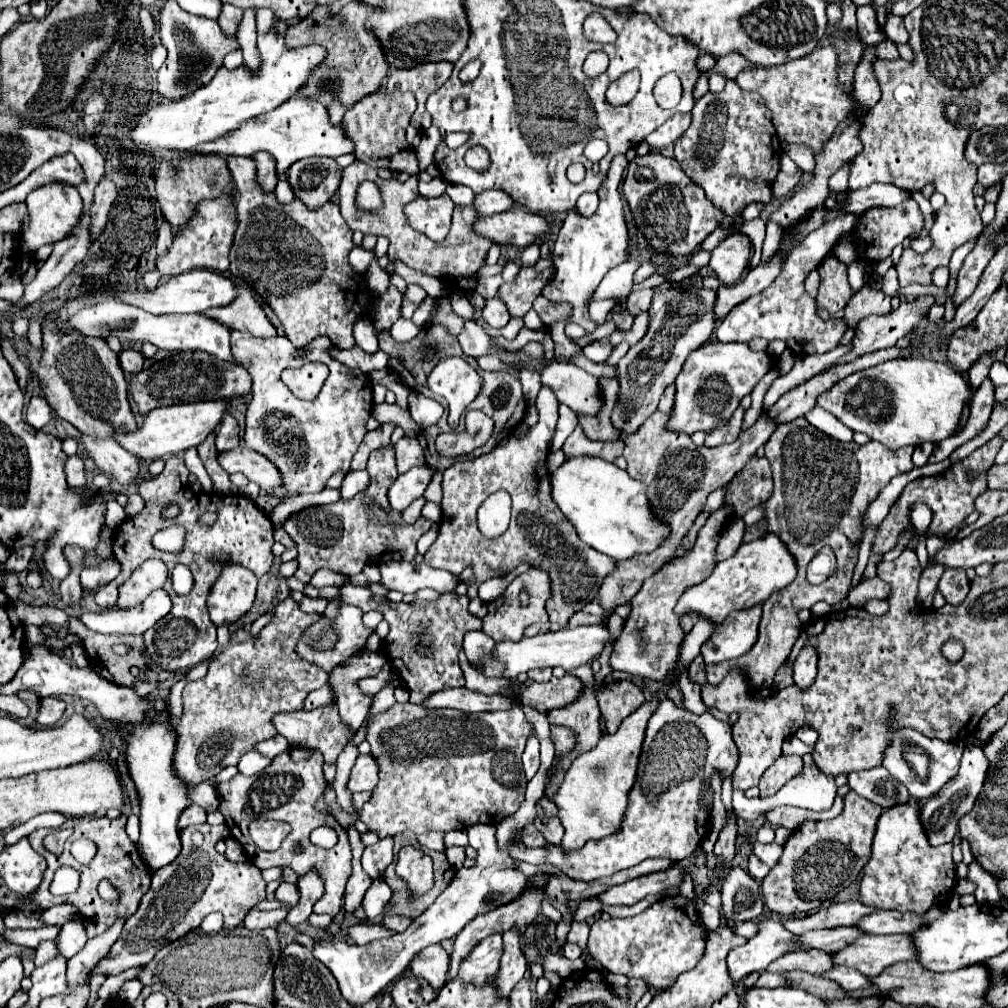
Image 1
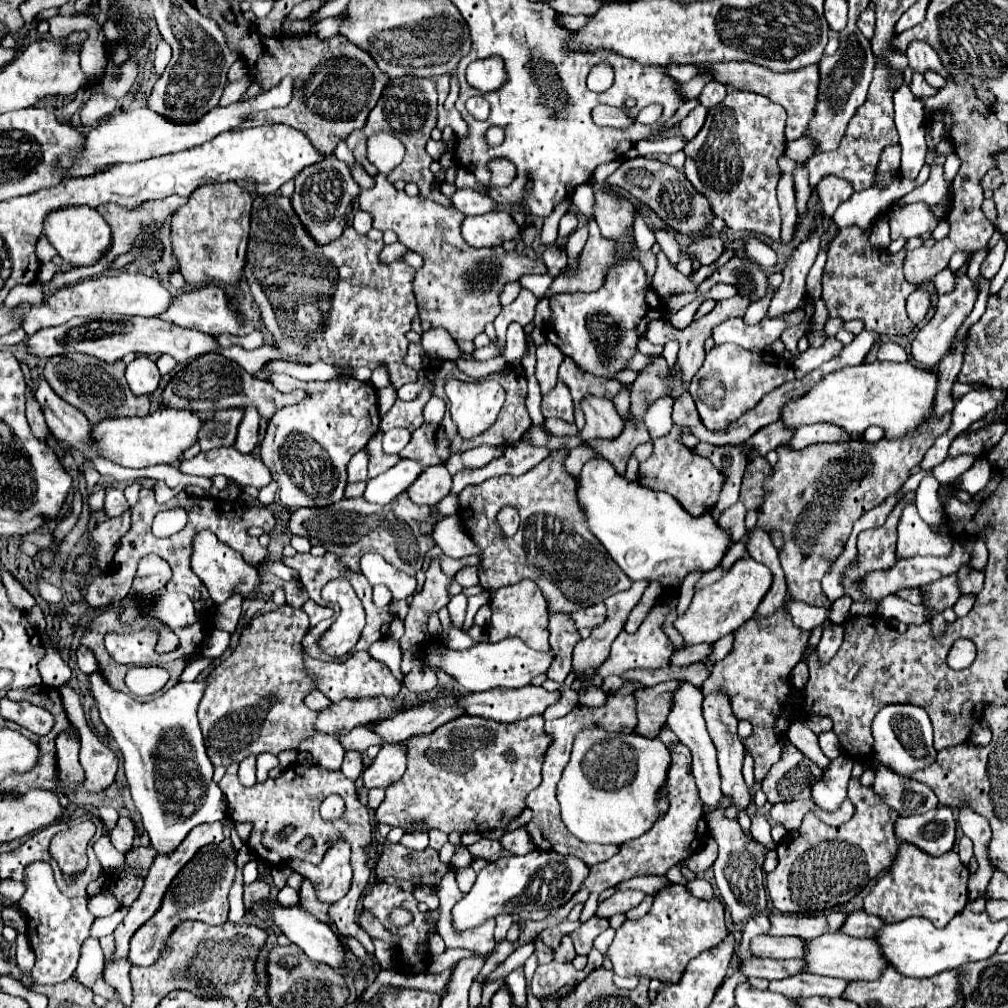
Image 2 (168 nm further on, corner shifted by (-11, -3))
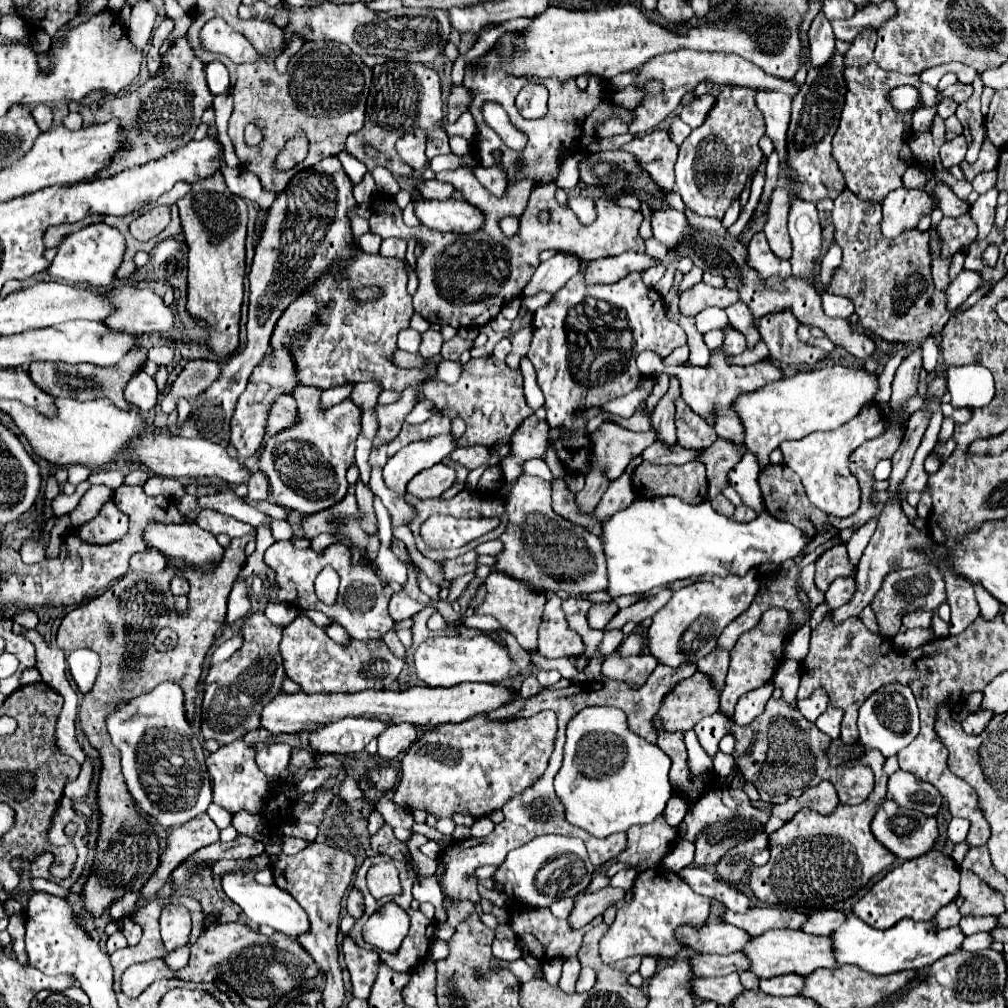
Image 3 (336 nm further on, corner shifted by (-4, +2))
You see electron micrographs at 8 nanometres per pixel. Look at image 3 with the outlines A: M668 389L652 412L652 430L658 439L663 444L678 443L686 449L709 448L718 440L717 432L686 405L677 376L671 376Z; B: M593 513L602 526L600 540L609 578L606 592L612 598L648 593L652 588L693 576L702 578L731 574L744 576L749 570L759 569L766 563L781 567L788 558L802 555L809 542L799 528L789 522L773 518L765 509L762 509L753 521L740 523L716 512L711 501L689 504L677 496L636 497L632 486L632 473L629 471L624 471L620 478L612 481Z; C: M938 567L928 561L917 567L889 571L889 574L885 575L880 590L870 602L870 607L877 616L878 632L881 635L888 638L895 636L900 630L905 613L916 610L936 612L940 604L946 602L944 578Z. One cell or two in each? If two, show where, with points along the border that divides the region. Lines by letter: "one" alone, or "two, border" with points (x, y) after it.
A: two, border (680, 397), (674, 401), (675, 412), (673, 420), (676, 427), (676, 442)
B: two, border (635, 496), (625, 507), (607, 516), (600, 523)
C: one

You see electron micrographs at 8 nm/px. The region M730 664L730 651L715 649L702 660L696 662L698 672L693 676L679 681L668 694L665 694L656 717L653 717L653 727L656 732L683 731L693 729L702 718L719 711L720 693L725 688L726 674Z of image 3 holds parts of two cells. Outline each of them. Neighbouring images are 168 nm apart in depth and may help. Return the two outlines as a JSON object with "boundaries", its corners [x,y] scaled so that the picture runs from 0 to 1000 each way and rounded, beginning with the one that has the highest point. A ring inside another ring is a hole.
{"boundaries":[[[[709,644],[696,655],[690,657],[692,666],[702,670],[709,685],[716,688],[719,683],[720,669],[724,659],[724,646],[714,646]]],[[[695,666],[689,667],[688,671],[675,675],[667,685],[664,685],[663,688],[660,688],[651,711],[648,711],[648,721],[651,721],[652,727],[656,725],[678,725],[679,727],[688,723],[696,712],[711,707],[713,698],[714,688],[703,676],[702,670]]]]}

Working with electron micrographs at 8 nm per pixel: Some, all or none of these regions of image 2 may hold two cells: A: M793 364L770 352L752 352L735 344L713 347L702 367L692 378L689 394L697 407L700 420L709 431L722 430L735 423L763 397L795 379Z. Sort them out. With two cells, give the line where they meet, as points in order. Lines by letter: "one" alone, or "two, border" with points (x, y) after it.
A: one

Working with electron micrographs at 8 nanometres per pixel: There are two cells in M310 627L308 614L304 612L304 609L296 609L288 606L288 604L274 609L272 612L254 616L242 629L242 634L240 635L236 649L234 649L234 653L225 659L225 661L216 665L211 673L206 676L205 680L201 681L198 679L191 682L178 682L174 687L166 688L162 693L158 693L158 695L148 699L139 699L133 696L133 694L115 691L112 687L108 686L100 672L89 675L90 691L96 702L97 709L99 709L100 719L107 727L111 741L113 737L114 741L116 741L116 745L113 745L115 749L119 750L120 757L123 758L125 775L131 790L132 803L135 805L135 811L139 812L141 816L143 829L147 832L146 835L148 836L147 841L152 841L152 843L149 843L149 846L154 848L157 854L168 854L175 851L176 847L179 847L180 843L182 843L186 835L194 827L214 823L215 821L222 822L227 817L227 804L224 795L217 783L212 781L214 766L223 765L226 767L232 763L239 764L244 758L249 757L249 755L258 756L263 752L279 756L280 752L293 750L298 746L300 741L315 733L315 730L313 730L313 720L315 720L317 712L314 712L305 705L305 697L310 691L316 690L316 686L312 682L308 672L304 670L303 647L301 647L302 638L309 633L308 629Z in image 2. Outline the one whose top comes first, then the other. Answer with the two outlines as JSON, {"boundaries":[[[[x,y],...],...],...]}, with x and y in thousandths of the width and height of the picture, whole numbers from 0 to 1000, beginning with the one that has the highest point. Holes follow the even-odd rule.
{"boundaries":[[[[281,600],[270,607],[250,612],[240,624],[232,648],[214,660],[204,671],[205,682],[195,701],[196,715],[203,733],[205,748],[211,760],[238,757],[247,749],[265,746],[277,750],[278,746],[291,744],[298,735],[308,731],[314,706],[303,699],[304,688],[313,681],[302,665],[300,633],[307,628],[306,609],[302,604]]],[[[99,667],[88,670],[90,689],[98,703],[99,713],[106,721],[110,735],[115,735],[114,743],[122,752],[124,769],[130,784],[131,797],[138,806],[146,834],[156,847],[174,844],[185,828],[195,819],[219,814],[225,811],[222,789],[211,774],[212,760],[205,748],[203,733],[196,715],[195,701],[205,682],[203,675],[177,677],[161,688],[147,693],[138,693],[132,688],[114,686],[108,682]]]]}

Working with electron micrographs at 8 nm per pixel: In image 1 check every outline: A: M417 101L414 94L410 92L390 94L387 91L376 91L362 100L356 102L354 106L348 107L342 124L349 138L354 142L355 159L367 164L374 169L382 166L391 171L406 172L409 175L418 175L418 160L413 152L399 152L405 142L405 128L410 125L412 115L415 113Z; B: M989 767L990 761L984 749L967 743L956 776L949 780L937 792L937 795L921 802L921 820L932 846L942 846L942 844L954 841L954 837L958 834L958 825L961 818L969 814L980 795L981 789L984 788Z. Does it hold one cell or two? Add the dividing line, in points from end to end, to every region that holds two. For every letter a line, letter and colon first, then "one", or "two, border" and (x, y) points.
A: one
B: one

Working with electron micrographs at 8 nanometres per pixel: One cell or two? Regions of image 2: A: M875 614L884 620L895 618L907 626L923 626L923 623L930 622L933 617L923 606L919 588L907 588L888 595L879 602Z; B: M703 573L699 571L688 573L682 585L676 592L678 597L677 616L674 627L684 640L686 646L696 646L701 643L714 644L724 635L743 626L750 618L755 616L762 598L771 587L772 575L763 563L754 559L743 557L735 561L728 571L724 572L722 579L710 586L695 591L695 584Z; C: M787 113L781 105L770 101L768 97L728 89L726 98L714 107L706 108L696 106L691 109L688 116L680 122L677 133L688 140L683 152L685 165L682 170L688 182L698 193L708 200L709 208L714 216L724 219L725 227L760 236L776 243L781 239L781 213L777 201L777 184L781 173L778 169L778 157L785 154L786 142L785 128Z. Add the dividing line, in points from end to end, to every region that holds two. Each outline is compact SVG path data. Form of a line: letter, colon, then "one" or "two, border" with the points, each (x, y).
A: two, border (894, 595), (908, 600), (922, 605)
B: two, border (696, 591), (691, 597), (689, 605), (678, 616)
C: two, border (707, 108), (704, 122), (699, 131), (688, 140)

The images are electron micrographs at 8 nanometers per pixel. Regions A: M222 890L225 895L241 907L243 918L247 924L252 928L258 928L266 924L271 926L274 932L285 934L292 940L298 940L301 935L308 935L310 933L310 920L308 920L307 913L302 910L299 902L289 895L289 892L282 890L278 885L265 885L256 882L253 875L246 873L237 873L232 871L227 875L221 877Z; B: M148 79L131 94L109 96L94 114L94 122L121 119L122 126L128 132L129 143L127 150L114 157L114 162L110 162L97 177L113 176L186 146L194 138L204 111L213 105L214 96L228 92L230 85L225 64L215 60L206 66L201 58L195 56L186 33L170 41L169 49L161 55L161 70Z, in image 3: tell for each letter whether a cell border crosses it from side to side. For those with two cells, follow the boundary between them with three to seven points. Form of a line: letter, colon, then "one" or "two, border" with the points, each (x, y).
A: one
B: two, border (206, 66), (206, 83), (214, 95)

